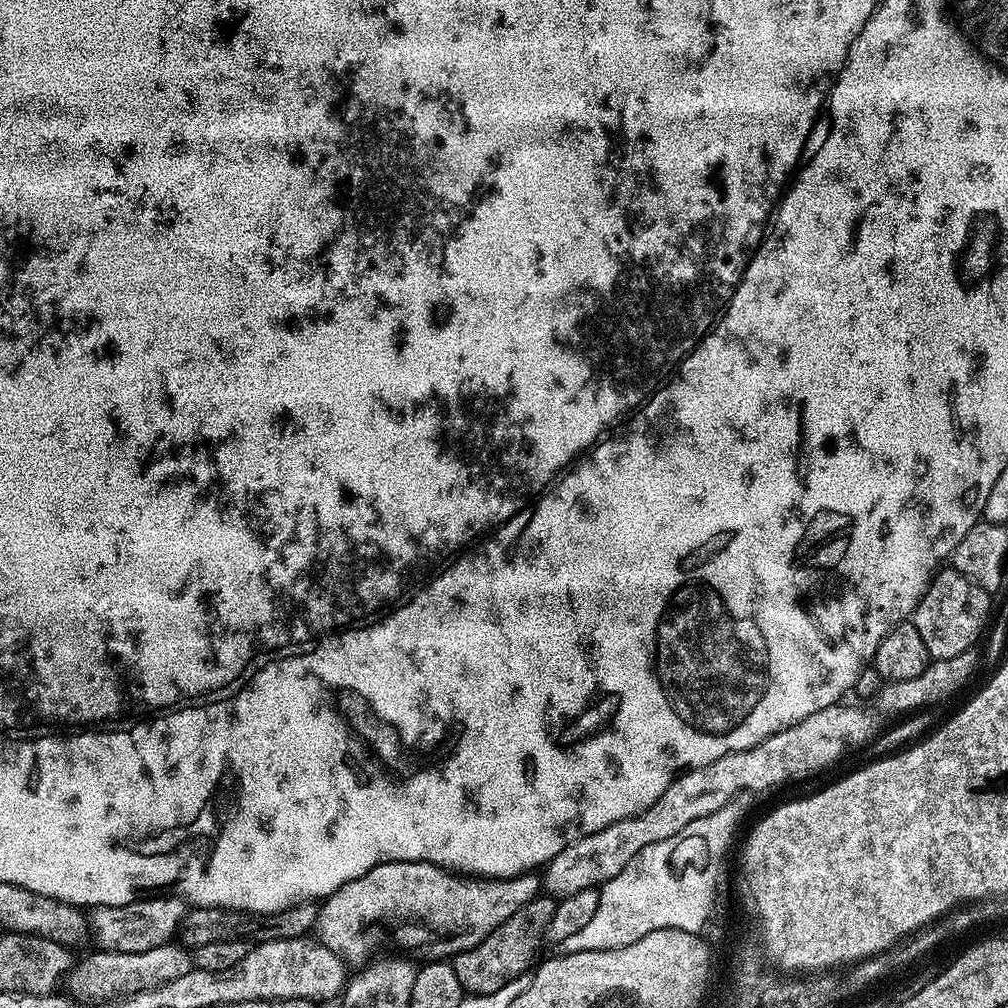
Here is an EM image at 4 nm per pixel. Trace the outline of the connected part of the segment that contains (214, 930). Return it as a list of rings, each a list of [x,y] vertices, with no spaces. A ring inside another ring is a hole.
[[[315,903],[295,904],[281,912],[253,914],[239,912],[233,908],[198,908],[193,907],[182,925],[182,943],[185,948],[195,950],[202,946],[210,946],[210,942],[230,942],[231,940],[249,940],[263,942],[265,940],[299,940],[307,937],[308,932],[317,927],[318,908]]]

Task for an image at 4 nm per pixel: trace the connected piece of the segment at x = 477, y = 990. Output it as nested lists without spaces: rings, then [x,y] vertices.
[[[551,894],[536,896],[530,902],[526,902],[526,906],[518,910],[518,914],[510,914],[510,918],[506,918],[502,926],[498,926],[486,938],[482,938],[482,942],[451,957],[452,969],[454,974],[458,974],[458,982],[463,986],[465,993],[473,996],[492,994],[512,979],[527,973],[537,959],[536,947],[542,944],[544,931],[550,918],[554,918],[557,903],[557,897]]]

